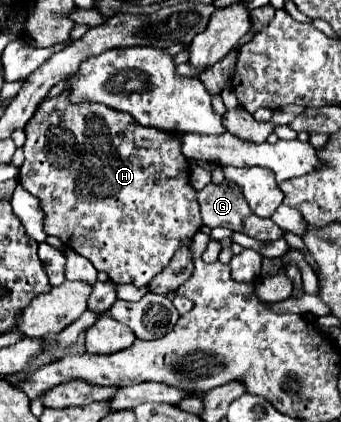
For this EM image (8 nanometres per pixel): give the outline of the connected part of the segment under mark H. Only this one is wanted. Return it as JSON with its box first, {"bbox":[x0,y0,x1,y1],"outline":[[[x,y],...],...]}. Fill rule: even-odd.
{"bbox":[19,91,203,287],"outline":[[[63,91],[61,95],[57,95],[55,99],[47,97],[35,111],[35,115],[31,117],[31,121],[25,125],[25,133],[27,133],[27,143],[25,143],[25,163],[21,167],[23,175],[19,173],[19,183],[23,185],[23,189],[27,189],[31,195],[41,199],[41,209],[45,211],[45,231],[47,235],[55,235],[61,241],[67,241],[65,245],[73,251],[77,251],[79,255],[83,255],[85,259],[89,259],[93,263],[93,267],[97,271],[105,271],[109,275],[111,281],[115,283],[131,283],[135,287],[143,287],[151,281],[151,277],[155,277],[155,273],[161,273],[163,267],[171,261],[171,257],[181,249],[185,239],[191,239],[203,225],[201,221],[201,213],[199,213],[199,203],[197,203],[197,191],[191,187],[189,183],[189,163],[187,159],[183,161],[183,153],[181,153],[181,141],[177,135],[167,133],[167,131],[159,131],[153,127],[143,127],[139,125],[131,115],[123,113],[123,111],[115,111],[115,109],[107,109],[107,105],[99,105],[99,103],[73,103],[67,97],[67,91]],[[101,175],[101,185],[91,185],[91,189],[83,189],[83,185],[87,187],[89,181],[93,177]]]}

